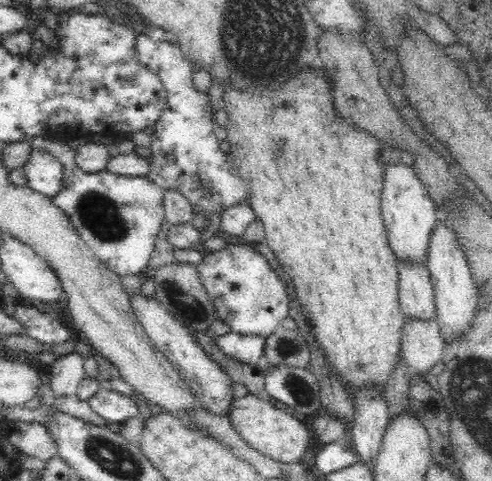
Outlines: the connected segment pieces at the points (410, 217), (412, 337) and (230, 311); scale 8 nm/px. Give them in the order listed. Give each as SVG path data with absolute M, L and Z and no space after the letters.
M383 163L381 213L387 228L389 246L396 255L396 260L426 264L430 244L429 236L438 219L435 214L435 202L433 198L430 198L427 187L422 184L412 166L402 163Z
M406 317L401 326L402 357L412 374L426 377L429 369L442 361L443 340L435 319Z
M228 243L224 250L208 253L196 267L202 286L216 308L216 318L228 324L232 332L267 337L289 317L284 283L253 244Z

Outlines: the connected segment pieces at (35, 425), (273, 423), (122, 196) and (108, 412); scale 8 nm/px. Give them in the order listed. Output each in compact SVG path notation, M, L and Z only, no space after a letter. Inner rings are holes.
M16 421L12 423L8 443L21 453L48 462L57 456L56 442L48 430L44 422Z
M248 393L242 398L232 400L228 416L232 427L244 441L248 442L257 452L277 462L298 463L310 446L312 434L302 419L292 416L292 413L284 406L266 402L256 395Z
M60 140L50 141L48 147L62 163L62 188L52 201L66 213L84 243L119 276L146 270L165 219L163 189L148 176L124 176L105 168L86 172L75 164L75 149Z
M100 387L88 400L90 408L108 422L123 423L132 417L138 417L138 405L130 395Z

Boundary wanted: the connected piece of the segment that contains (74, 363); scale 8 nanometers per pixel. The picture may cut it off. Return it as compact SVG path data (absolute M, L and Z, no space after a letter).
M75 352L53 360L46 383L54 396L72 396L77 392L80 381L85 377L84 363L84 358Z

